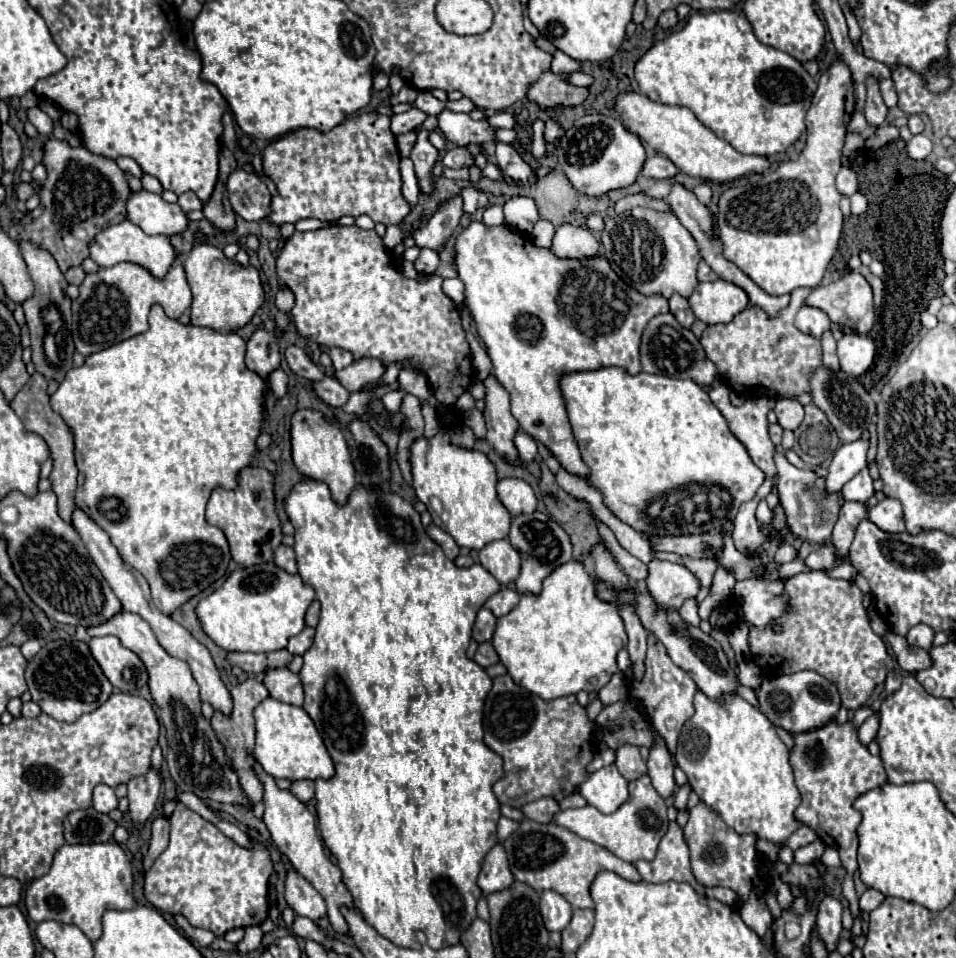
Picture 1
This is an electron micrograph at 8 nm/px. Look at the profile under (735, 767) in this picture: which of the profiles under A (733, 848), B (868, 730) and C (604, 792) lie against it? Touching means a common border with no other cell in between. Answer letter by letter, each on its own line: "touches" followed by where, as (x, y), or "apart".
A: touches (725, 822)
B: apart
C: apart

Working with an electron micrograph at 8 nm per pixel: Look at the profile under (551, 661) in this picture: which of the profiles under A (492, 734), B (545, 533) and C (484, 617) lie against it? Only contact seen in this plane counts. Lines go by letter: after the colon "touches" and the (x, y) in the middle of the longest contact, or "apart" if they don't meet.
A: touches (535, 693)
B: touches (545, 578)
C: touches (493, 630)

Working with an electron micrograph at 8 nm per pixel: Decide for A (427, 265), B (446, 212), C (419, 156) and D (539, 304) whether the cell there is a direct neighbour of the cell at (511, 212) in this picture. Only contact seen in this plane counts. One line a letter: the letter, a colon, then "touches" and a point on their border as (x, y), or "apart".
A: apart
B: apart
C: apart
D: touches (516, 230)

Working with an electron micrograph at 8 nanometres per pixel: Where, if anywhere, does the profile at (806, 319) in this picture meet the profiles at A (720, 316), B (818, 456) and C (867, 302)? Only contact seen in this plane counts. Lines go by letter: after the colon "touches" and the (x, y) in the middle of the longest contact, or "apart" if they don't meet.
A: apart
B: apart
C: touches (821, 310)

